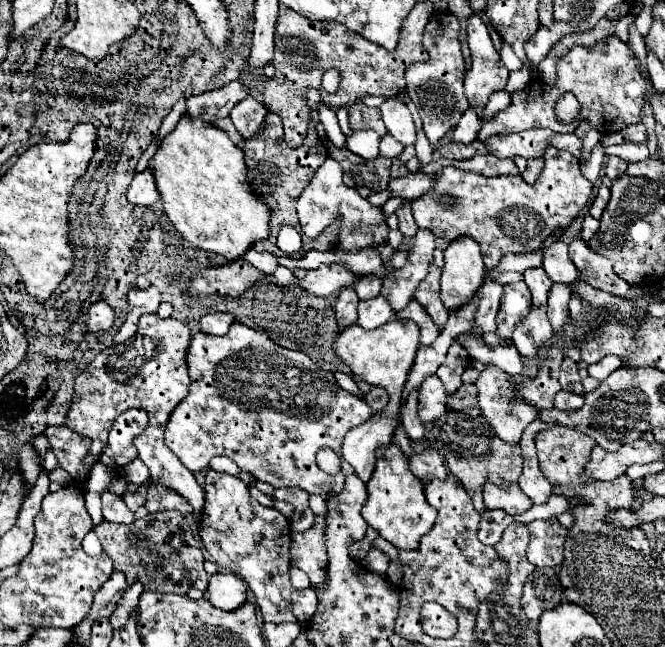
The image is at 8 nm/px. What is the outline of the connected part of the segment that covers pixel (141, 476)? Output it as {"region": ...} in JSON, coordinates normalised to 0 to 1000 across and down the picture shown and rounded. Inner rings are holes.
{"region":[[[203,708],[200,714],[194,714],[194,720],[188,720],[188,726],[182,726],[182,736],[191,745],[209,745],[209,748],[215,748],[215,745],[224,742],[224,726],[221,726],[221,720],[209,708]]]}

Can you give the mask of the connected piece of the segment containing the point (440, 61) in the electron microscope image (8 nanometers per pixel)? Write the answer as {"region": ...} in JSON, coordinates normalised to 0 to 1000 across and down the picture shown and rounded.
{"region":[[[666,15],[651,19],[636,49],[636,74],[645,80],[645,93],[636,99],[624,96],[609,108],[609,121],[612,121],[609,139],[621,155],[621,161],[627,164],[648,229],[654,229],[660,216],[687,195],[693,176],[705,167],[705,158],[696,145],[701,105],[693,87],[693,68],[687,62],[687,49],[690,49],[690,34],[681,22],[672,22]]]}

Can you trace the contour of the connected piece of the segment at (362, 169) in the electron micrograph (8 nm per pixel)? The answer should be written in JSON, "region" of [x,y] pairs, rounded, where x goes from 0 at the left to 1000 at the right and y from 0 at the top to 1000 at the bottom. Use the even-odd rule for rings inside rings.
{"region":[[[495,226],[495,241],[516,257],[516,281],[543,303],[552,306],[585,291],[588,246],[568,241],[564,247],[549,247],[523,230],[504,226]]]}

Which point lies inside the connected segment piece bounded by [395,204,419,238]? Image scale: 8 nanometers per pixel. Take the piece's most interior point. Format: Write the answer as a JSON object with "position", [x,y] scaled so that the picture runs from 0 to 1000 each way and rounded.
{"position":[612,348]}

